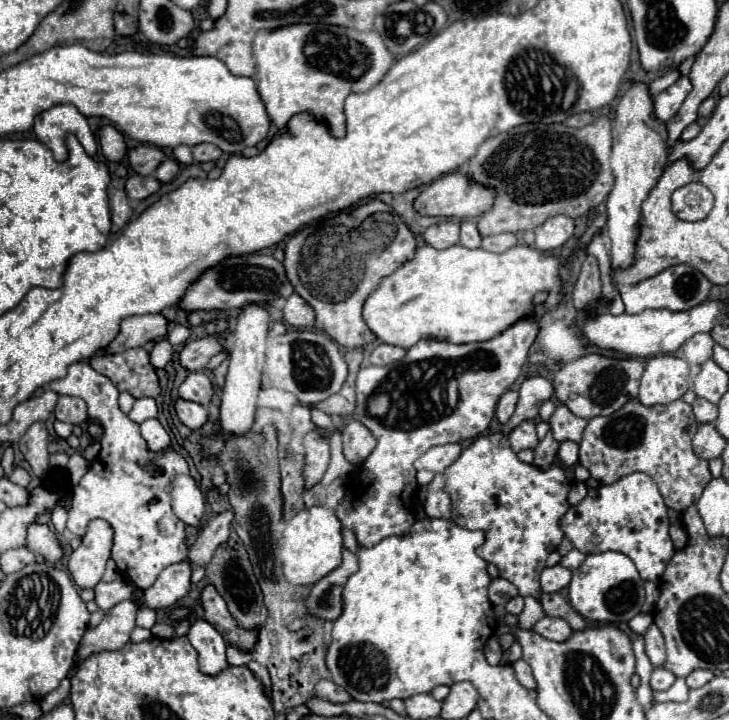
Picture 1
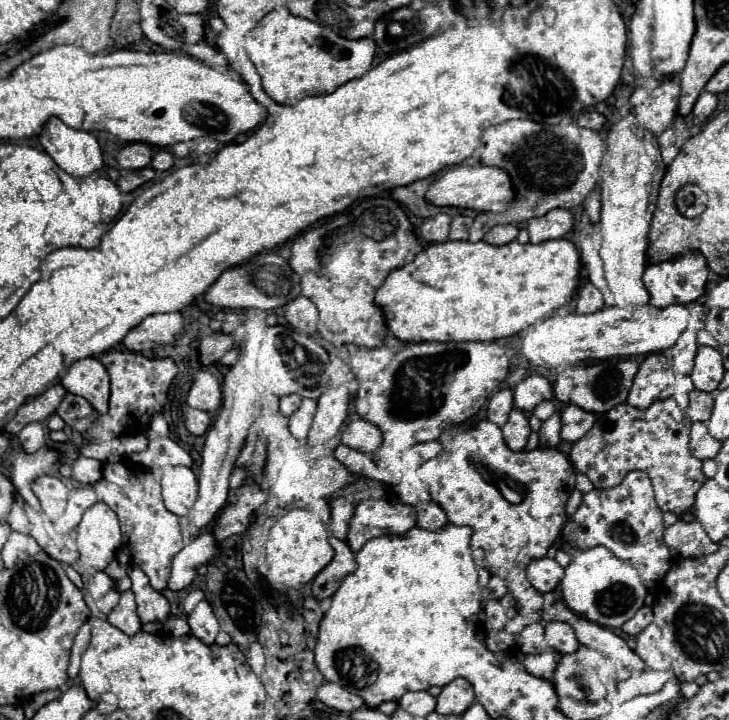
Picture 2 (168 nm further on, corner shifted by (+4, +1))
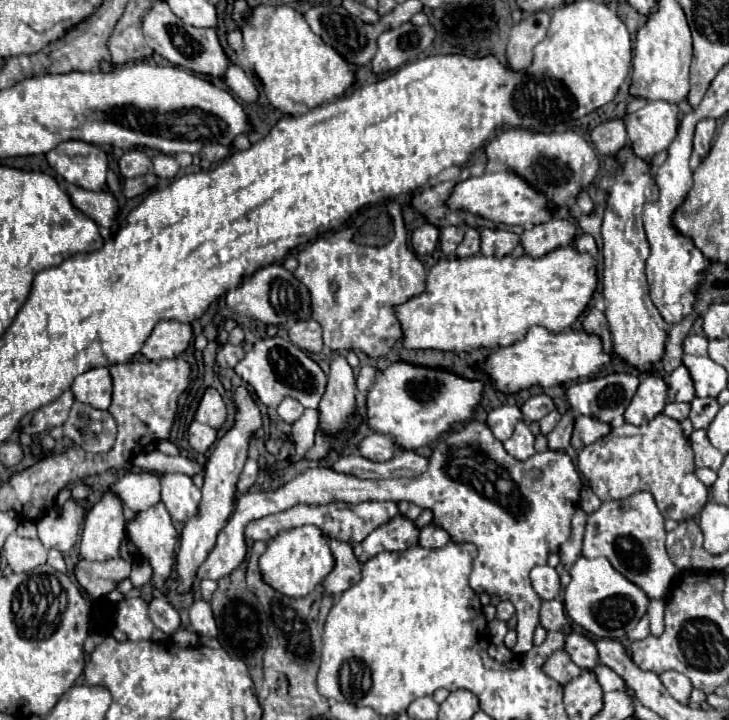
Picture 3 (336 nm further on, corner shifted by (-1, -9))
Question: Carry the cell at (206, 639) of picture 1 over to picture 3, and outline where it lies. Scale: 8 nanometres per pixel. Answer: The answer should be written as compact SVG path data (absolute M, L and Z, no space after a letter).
M195 600L193 606L189 608L189 618L191 618L191 626L197 634L207 636L207 638L215 638L217 636L217 624L211 612L209 602L205 600Z

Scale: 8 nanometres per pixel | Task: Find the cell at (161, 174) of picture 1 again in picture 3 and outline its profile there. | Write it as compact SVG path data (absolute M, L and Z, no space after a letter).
M157 154L153 156L153 172L159 176L159 178L173 178L179 170L179 164L173 156L167 156L167 154Z

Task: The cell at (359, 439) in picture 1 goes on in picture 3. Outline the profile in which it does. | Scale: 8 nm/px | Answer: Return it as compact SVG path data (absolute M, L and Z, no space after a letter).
M371 434L367 436L361 444L359 444L359 454L369 458L369 460L375 460L375 462L387 462L395 456L397 448L395 448L395 442L385 436L385 434Z

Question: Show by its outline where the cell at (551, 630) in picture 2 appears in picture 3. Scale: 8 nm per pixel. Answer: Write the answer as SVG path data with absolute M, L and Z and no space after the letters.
M569 634L565 642L565 650L569 652L571 660L581 668L581 670L593 670L597 666L599 654L597 646L591 638L583 634Z

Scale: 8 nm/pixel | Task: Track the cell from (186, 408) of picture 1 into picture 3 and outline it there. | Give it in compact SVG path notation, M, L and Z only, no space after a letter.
M193 422L189 426L187 433L191 448L195 452L201 452L201 454L205 454L215 444L215 440L217 440L217 432L211 426L199 424L199 422Z

